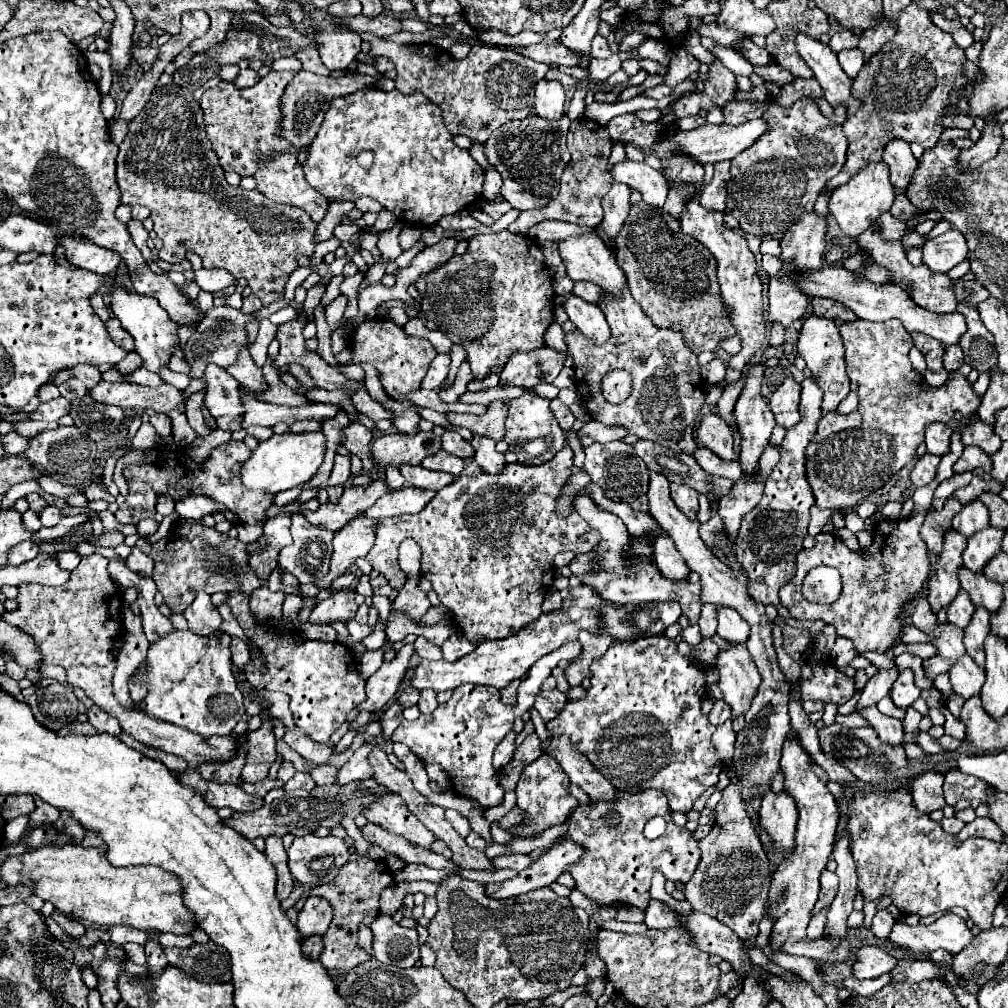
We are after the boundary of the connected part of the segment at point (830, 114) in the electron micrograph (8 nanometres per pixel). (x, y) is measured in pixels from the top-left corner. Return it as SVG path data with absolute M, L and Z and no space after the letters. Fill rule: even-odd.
M812 98L812 101L818 105L823 113L826 113L826 118L830 119L831 121L834 121L839 125L842 125L842 123L846 121L846 115L844 114L842 116L839 116L835 114L834 109L830 106L825 98Z

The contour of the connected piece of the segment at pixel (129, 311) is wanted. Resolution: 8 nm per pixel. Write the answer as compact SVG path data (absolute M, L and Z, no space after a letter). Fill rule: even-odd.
M114 289L110 295L110 307L114 317L120 319L122 327L134 337L136 341L136 353L142 357L142 367L158 373L162 367L168 367L170 357L174 355L174 347L178 343L176 335L176 323L168 319L168 313L156 303L156 299L148 295L138 295L138 293L126 293L124 289Z

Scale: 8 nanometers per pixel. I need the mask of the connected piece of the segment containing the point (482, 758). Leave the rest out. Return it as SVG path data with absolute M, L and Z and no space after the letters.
M460 685L452 691L448 703L436 707L430 715L420 715L416 721L402 721L392 735L392 741L408 745L422 761L438 763L450 777L452 789L464 797L476 799L484 807L500 805L504 791L498 785L498 771L492 767L492 753L496 745L512 731L516 717L530 707L520 703L504 705L494 687Z

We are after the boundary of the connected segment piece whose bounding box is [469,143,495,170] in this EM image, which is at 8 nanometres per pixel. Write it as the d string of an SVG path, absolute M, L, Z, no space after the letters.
M483 143L473 144L473 145L469 148L469 151L470 151L470 154L472 155L472 157L477 161L477 163L478 163L481 167L495 170L495 167L492 166L492 165L487 161L487 158L486 158L486 156L485 156L485 146L484 146Z

